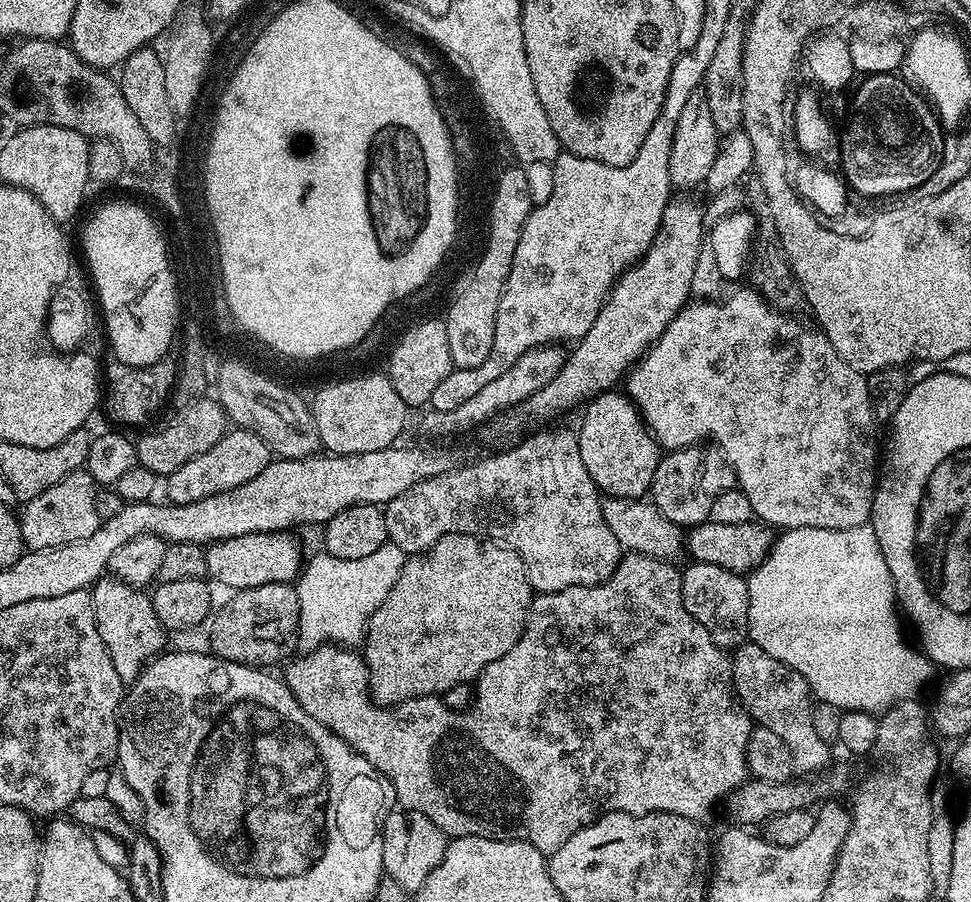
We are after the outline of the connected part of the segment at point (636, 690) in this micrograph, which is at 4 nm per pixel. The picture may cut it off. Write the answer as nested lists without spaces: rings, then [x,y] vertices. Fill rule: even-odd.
[[[629,552],[621,555],[620,563],[616,565],[614,574],[609,580],[602,581],[601,584],[595,584],[594,586],[566,586],[566,590],[541,592],[533,595],[532,605],[528,611],[528,621],[524,623],[524,629],[518,638],[518,642],[509,652],[502,654],[502,658],[498,658],[484,667],[484,671],[480,673],[474,684],[474,703],[466,712],[450,710],[450,706],[446,706],[440,696],[426,696],[426,702],[422,702],[422,696],[419,696],[413,700],[407,700],[401,704],[391,706],[377,704],[368,690],[368,668],[364,665],[363,655],[359,651],[349,650],[347,647],[334,644],[324,644],[320,648],[313,648],[300,654],[304,656],[297,655],[295,658],[289,659],[283,665],[283,668],[285,668],[284,672],[282,671],[282,679],[296,696],[296,701],[300,703],[302,710],[306,710],[306,714],[310,714],[310,718],[314,718],[314,722],[318,722],[324,728],[329,728],[335,736],[346,741],[359,756],[364,756],[366,762],[370,762],[372,768],[376,769],[381,776],[384,776],[392,783],[392,794],[395,803],[400,803],[397,805],[401,809],[417,812],[426,818],[430,818],[430,822],[434,822],[434,826],[442,829],[445,836],[449,838],[481,836],[491,840],[521,840],[522,842],[530,842],[530,846],[534,846],[539,852],[551,854],[558,850],[558,846],[562,846],[562,842],[566,842],[566,838],[570,838],[575,832],[582,830],[588,824],[593,824],[597,818],[604,816],[607,812],[629,812],[635,816],[644,816],[647,812],[669,812],[670,814],[678,814],[682,818],[704,822],[704,819],[711,814],[712,807],[719,800],[721,803],[735,788],[739,788],[745,780],[749,779],[750,773],[748,763],[746,762],[746,746],[754,727],[754,721],[749,716],[748,711],[745,710],[744,704],[736,696],[736,687],[732,685],[732,661],[729,653],[725,649],[719,648],[714,642],[714,638],[710,638],[710,634],[706,634],[706,626],[702,626],[702,622],[698,622],[698,618],[694,618],[694,614],[690,614],[690,610],[686,610],[684,599],[682,598],[682,572],[679,567],[677,569],[676,567],[675,563],[666,560],[650,558],[646,554],[638,554],[637,552]]]

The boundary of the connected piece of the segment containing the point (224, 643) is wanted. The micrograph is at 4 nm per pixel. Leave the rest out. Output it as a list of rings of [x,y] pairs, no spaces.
[[[271,582],[270,585],[242,589],[229,596],[229,600],[221,608],[219,605],[218,611],[210,620],[211,655],[220,656],[223,660],[233,660],[239,664],[272,666],[268,664],[279,665],[297,651],[300,611],[298,594],[291,583]]]

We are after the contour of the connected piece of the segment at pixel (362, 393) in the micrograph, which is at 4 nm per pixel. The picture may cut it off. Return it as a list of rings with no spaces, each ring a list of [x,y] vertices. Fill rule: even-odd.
[[[352,380],[336,384],[336,388],[321,387],[317,392],[310,400],[312,421],[321,445],[337,456],[370,454],[370,450],[393,447],[410,415],[408,405],[384,384],[384,380]]]

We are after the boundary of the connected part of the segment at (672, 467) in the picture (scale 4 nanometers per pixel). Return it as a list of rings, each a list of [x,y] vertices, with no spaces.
[[[701,442],[661,455],[658,470],[654,470],[650,500],[658,510],[662,510],[662,514],[666,514],[666,518],[670,518],[670,522],[695,526],[708,519],[714,498],[734,487],[737,487],[736,475],[723,452],[711,443]]]

